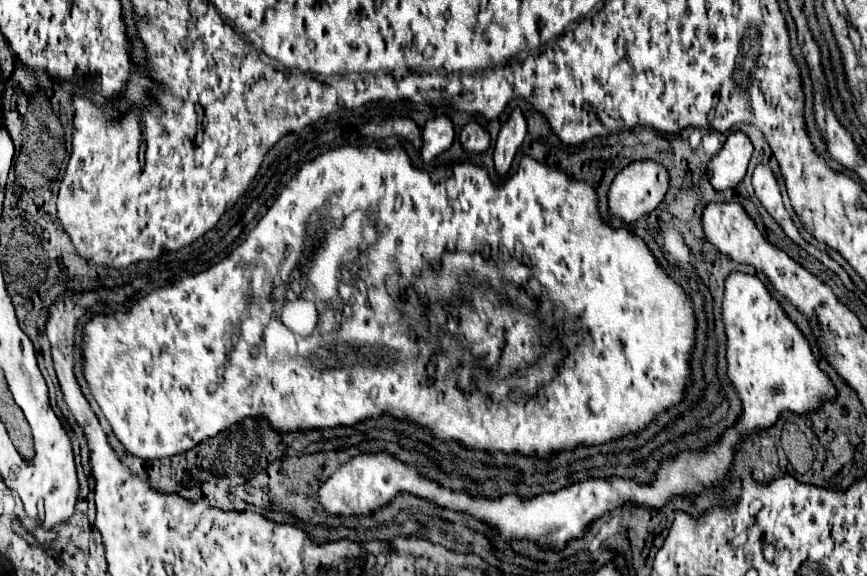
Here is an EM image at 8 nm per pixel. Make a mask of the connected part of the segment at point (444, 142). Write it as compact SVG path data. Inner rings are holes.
M439 116L433 120L427 120L423 126L423 160L431 162L435 156L445 152L453 142L453 122L447 116Z

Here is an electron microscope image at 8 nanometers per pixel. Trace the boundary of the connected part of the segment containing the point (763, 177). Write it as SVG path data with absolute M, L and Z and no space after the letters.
M757 164L755 172L753 172L753 188L755 188L757 198L763 202L767 212L775 218L775 222L787 232L787 236L791 240L795 240L797 244L803 244L803 238L801 238L797 226L793 224L791 216L785 210L781 192L779 192L779 182L769 166Z

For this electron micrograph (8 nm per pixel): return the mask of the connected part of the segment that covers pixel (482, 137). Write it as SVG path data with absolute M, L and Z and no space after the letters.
M469 122L461 130L461 144L469 154L477 154L489 148L489 132L477 122Z

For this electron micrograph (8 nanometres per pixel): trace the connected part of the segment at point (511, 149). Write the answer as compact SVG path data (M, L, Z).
M515 108L507 122L501 126L501 132L497 136L497 144L495 144L495 170L499 176L505 176L511 168L511 162L515 158L517 148L521 146L523 138L527 132L527 122L525 116L521 112L521 108Z

